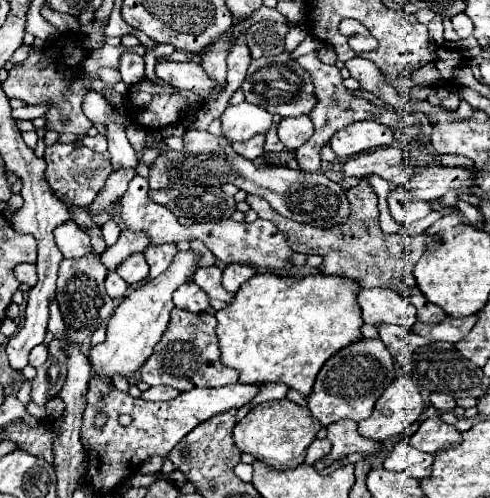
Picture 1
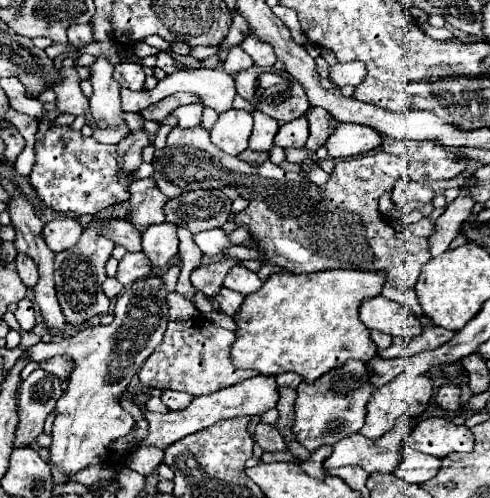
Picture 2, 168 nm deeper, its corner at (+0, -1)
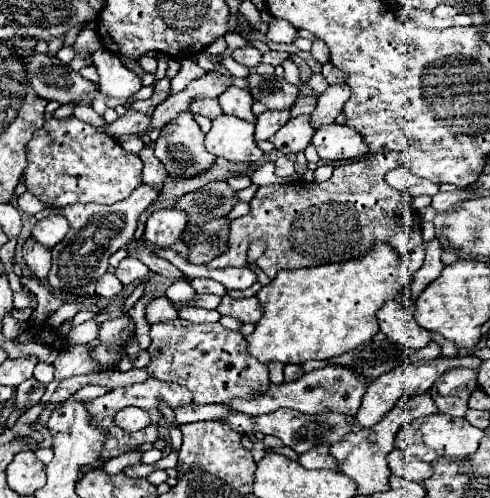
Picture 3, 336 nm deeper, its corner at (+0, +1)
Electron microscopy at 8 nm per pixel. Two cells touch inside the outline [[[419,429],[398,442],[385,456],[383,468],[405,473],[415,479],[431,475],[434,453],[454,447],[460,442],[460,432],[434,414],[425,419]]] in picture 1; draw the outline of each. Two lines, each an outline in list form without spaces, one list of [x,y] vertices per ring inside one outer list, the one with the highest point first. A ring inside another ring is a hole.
[[[434,414],[425,419],[419,429],[407,438],[412,447],[425,453],[454,447],[460,442],[460,432],[454,425],[447,425],[441,416]]]
[[[404,439],[394,445],[385,456],[383,468],[420,480],[431,475],[433,460],[434,454],[418,451]]]

